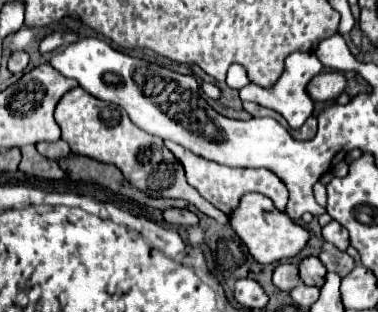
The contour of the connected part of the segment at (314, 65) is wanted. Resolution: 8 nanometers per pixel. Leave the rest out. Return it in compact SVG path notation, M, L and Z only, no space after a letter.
M293 53L285 59L285 71L281 75L281 79L271 87L271 89L265 89L265 87L257 87L253 83L249 83L247 87L243 87L239 93L241 93L241 101L253 101L253 103L259 103L263 107L269 107L269 109L275 109L277 113L281 113L289 125L293 129L301 127L311 115L313 115L313 107L315 107L315 101L309 99L309 95L305 93L305 87L307 83L313 79L313 75L321 73L323 71L323 65L321 61L315 57L315 53Z

